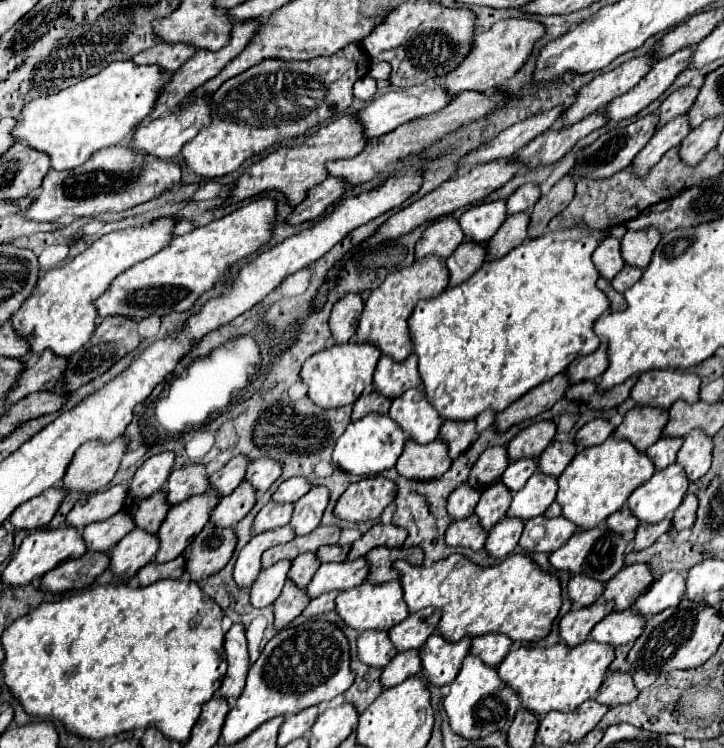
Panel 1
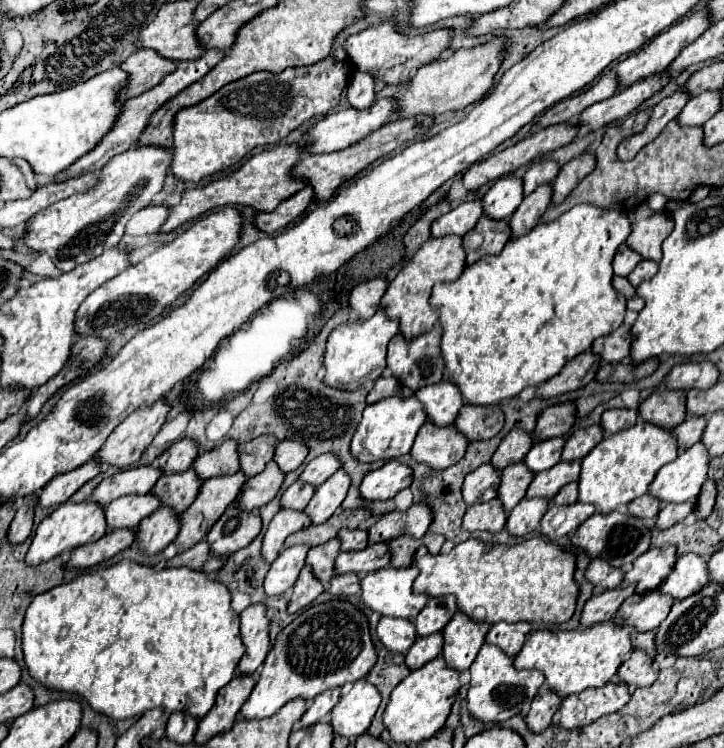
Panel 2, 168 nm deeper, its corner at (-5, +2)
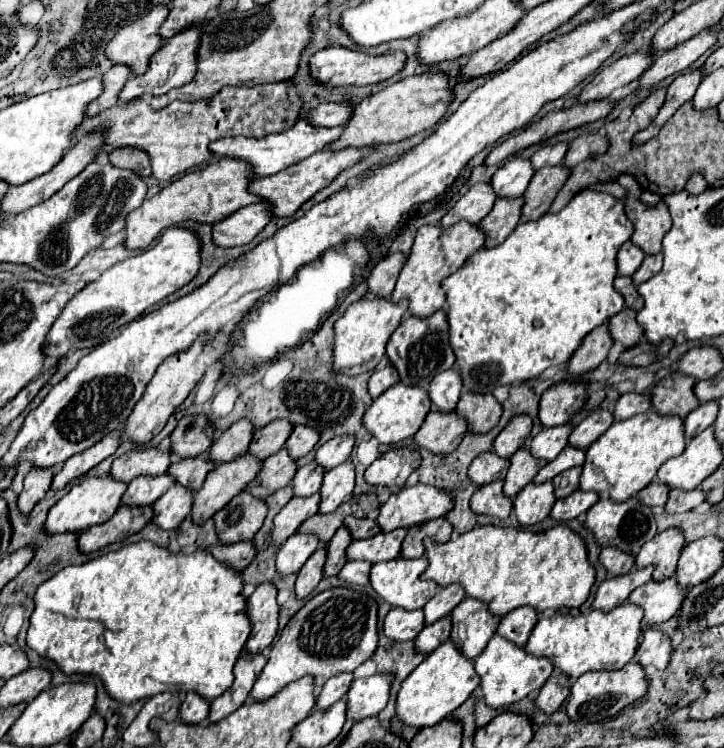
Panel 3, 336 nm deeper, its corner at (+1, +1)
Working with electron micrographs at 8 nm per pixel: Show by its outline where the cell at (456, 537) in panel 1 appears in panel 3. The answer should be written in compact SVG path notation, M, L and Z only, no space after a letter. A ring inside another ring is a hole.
M494 481L492 485L484 485L472 495L470 509L476 515L492 515L504 521L512 511L512 499L504 497L502 481Z

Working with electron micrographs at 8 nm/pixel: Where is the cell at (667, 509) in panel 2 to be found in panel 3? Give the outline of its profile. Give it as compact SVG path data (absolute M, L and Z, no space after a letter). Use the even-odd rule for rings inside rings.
M672 489L668 495L668 503L666 503L666 511L668 513L682 513L682 511L692 511L694 507L698 507L704 501L704 493L700 489L692 489L692 491L680 491L680 489Z

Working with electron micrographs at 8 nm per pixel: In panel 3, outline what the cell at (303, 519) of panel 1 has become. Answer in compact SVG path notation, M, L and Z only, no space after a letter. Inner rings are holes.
M344 461L344 465L326 471L324 483L320 487L318 513L324 515L336 511L340 503L352 497L352 489L354 489L354 467L350 461Z

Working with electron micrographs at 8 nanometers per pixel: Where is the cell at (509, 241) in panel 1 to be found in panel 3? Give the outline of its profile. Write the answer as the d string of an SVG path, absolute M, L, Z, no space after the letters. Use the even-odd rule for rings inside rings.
M562 165L544 167L544 169L536 171L524 193L520 221L522 223L536 221L538 217L542 217L548 211L548 207L552 205L556 193L560 191L560 187L568 179L568 175L570 175L570 169L564 169Z

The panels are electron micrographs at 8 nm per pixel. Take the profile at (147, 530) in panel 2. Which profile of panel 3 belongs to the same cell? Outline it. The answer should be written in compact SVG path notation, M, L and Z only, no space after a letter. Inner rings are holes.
M174 485L152 505L152 509L152 523L164 531L174 531L180 527L180 523L188 517L192 509L192 491L184 489L182 485Z

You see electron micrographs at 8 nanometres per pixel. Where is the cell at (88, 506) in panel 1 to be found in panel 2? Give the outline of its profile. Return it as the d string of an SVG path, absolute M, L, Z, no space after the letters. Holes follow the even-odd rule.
M150 464L120 470L98 484L98 488L92 494L92 500L100 504L110 504L112 500L126 494L148 494L160 476L162 476L162 470Z

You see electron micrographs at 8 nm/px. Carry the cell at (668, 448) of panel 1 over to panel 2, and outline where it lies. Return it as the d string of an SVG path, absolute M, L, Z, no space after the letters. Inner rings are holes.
M688 416L682 424L678 424L674 428L674 432L678 436L678 448L686 450L694 442L700 442L704 428L706 428L706 418L704 416Z

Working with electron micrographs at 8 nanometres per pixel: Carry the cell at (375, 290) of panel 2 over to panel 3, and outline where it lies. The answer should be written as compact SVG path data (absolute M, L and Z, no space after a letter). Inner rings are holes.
M392 253L386 259L382 259L372 269L372 273L370 273L368 281L366 281L370 295L380 297L380 299L382 297L388 299L392 289L394 289L394 285L396 285L396 279L398 279L398 273L400 273L404 261L406 261L406 257L402 253Z

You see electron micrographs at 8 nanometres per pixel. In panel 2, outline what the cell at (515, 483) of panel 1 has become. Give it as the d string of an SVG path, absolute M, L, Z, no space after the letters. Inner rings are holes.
M562 436L546 438L546 440L536 442L536 444L530 448L528 456L524 458L526 466L528 466L532 472L542 472L542 470L552 468L554 464L560 462L564 442L566 442L566 440L564 440Z

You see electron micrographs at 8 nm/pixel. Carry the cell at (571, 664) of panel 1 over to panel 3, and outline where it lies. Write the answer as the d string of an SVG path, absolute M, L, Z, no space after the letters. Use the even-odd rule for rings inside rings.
M622 603L608 613L590 611L578 617L556 613L536 623L524 651L534 657L550 659L552 665L568 679L578 679L588 671L618 671L634 657L638 649L642 615L644 613L640 613L640 609L632 603Z

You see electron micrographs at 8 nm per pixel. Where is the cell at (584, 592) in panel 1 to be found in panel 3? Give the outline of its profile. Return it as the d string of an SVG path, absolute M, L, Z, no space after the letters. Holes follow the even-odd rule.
M604 547L600 553L600 563L606 569L606 577L614 575L626 575L634 567L634 557L628 553L620 553L618 549L608 549Z

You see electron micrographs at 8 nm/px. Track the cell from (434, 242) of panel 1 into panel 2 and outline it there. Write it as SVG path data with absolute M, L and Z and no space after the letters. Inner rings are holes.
M482 198L470 200L470 202L462 202L460 206L456 206L454 210L450 210L448 214L440 216L434 224L432 224L432 236L440 238L440 236L448 236L448 234L456 234L456 236L464 236L468 230L472 230L478 222L478 218L482 216Z

